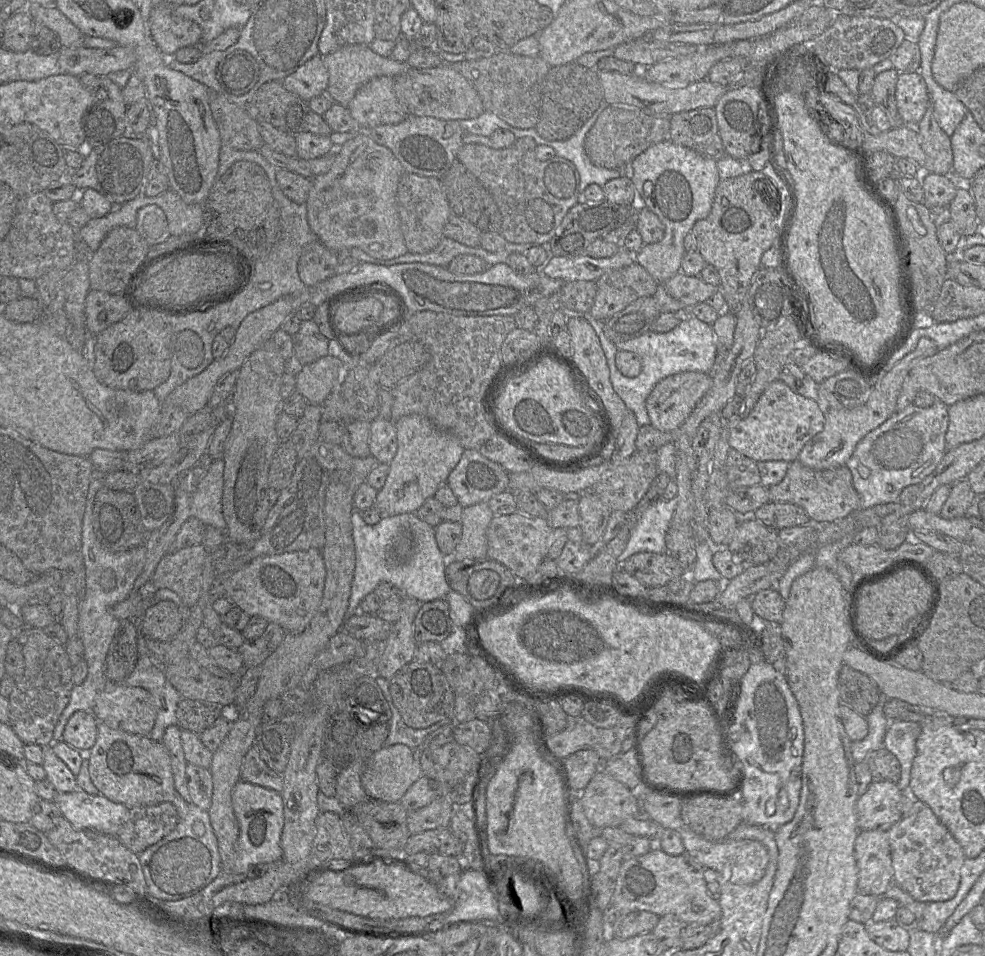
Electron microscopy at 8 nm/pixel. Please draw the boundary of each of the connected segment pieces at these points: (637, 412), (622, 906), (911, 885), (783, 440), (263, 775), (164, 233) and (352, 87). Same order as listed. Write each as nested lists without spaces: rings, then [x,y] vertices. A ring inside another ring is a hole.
[[[558,291],[558,309],[557,310],[562,310],[562,312],[568,317],[583,317],[585,318],[590,325],[593,327],[595,330],[601,347],[603,349],[603,352],[605,354],[607,364],[609,367],[610,371],[610,381],[613,386],[614,391],[617,393],[617,395],[623,400],[625,403],[626,407],[628,410],[632,411],[636,417],[637,423],[639,427],[644,426],[644,425],[649,425],[650,419],[649,415],[646,409],[646,399],[653,390],[654,386],[661,381],[662,379],[682,373],[682,372],[688,372],[688,371],[696,371],[696,372],[703,372],[703,373],[711,373],[712,370],[715,367],[717,358],[718,358],[718,347],[716,343],[716,338],[713,332],[712,325],[707,324],[698,318],[689,315],[688,312],[686,312],[683,315],[683,318],[681,322],[671,331],[665,332],[665,333],[656,333],[653,331],[648,331],[641,336],[628,340],[626,342],[621,342],[619,344],[614,344],[612,343],[604,334],[603,327],[604,327],[604,322],[605,321],[598,321],[595,320],[590,313],[580,313],[574,310],[570,310],[567,308],[564,308],[559,304],[559,291]],[[618,351],[628,351],[628,352],[633,352],[637,354],[642,361],[642,370],[640,374],[634,378],[628,378],[625,377],[617,368],[615,364],[615,357]]]
[[[654,846],[648,853],[625,859],[614,880],[611,911],[628,914],[633,911],[650,911],[659,917],[674,915],[684,924],[711,925],[719,922],[720,904],[707,890],[706,869],[693,857],[684,853],[672,856]]]
[[[914,800],[909,813],[888,830],[888,837],[897,886],[923,903],[948,901],[955,896],[966,857],[960,844],[927,804]]]
[[[778,379],[769,384],[746,418],[729,426],[729,444],[755,462],[784,460],[791,463],[824,425],[823,404],[796,393]]]
[[[255,745],[245,756],[241,769],[241,780],[273,789],[279,793],[283,791],[283,775],[267,766]]]
[[[155,204],[138,210],[135,229],[149,245],[159,244],[171,235],[163,210]]]
[[[348,45],[323,56],[323,62],[329,72],[327,92],[338,104],[347,106],[358,89],[371,79],[379,76],[395,77],[409,69],[407,62],[399,62],[390,57],[375,53],[367,45]]]

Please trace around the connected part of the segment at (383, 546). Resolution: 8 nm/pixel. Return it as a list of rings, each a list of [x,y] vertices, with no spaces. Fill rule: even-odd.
[[[354,510],[351,516],[351,522],[356,567],[352,581],[347,618],[359,611],[361,601],[379,581],[392,582],[404,596],[414,598],[421,604],[445,599],[445,596],[452,591],[445,576],[448,558],[438,548],[435,539],[435,529],[428,523],[420,520],[415,513],[383,517],[376,525],[371,526],[365,523],[361,512]],[[406,529],[413,536],[414,550],[406,562],[392,562],[390,545],[392,545],[398,532]]]

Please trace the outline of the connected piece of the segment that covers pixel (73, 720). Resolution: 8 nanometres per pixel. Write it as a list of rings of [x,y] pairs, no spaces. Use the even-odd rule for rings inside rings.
[[[77,711],[68,720],[62,740],[79,752],[89,752],[96,742],[98,720],[91,711]]]

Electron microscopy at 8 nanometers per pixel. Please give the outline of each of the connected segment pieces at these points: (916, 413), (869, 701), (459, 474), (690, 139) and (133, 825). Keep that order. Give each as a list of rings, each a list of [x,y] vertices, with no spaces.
[[[936,399],[933,405],[927,408],[921,408],[916,405],[913,405],[912,403],[901,412],[895,412],[884,423],[870,431],[857,443],[852,456],[848,459],[845,465],[852,474],[853,487],[855,488],[860,497],[860,509],[870,508],[879,504],[897,502],[899,495],[904,488],[910,485],[919,485],[929,474],[934,471],[934,469],[937,467],[946,452],[945,435],[949,423],[948,407],[949,406],[944,404],[939,399]]]
[[[843,664],[838,673],[840,704],[862,716],[867,716],[877,705],[880,690],[866,674]]]
[[[465,449],[446,484],[463,507],[489,499],[508,489],[509,473],[478,450]]]
[[[711,107],[673,114],[670,140],[714,160],[727,155],[719,136],[716,112]]]
[[[171,802],[132,807],[117,838],[127,849],[140,854],[168,836],[178,822],[178,812]]]

